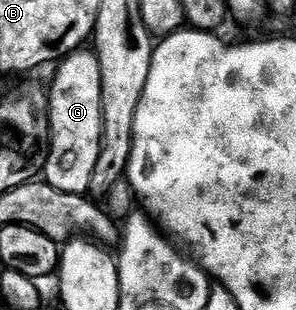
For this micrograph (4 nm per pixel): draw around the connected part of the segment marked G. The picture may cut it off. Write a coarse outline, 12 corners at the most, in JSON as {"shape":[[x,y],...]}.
{"shape":[[72,52],[50,91],[42,175],[89,190],[103,149],[98,55]]}

